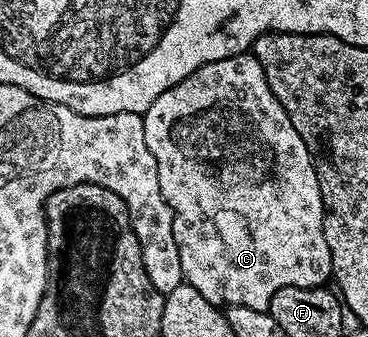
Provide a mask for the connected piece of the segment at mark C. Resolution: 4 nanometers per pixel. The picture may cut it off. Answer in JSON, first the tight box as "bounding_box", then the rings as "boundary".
{"bounding_box":[142,53,331,312],"boundary":[[[253,53],[233,55],[220,61],[212,61],[200,69],[196,69],[184,81],[169,87],[150,108],[142,115],[144,121],[144,141],[148,141],[148,149],[152,149],[152,157],[156,157],[156,173],[160,181],[160,193],[170,206],[174,215],[172,229],[176,237],[176,249],[180,253],[180,269],[182,278],[189,283],[204,301],[213,307],[247,307],[257,311],[269,312],[272,297],[285,287],[320,287],[331,278],[330,250],[328,241],[324,241],[324,221],[322,220],[322,194],[316,177],[316,169],[300,133],[296,133],[296,125],[288,117],[288,113],[280,105],[280,101],[272,93],[266,80],[264,69]]]}

